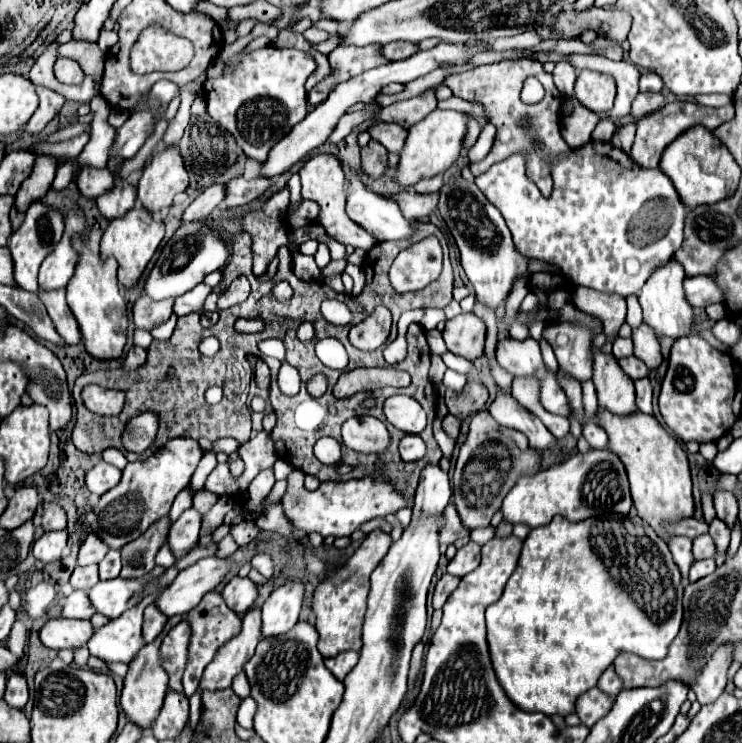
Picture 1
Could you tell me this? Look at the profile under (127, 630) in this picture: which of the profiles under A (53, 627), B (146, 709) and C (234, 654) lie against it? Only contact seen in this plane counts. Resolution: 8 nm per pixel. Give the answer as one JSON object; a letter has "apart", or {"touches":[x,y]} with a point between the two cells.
{"A":{"touches":[90,638]},"B":{"touches":[137,653]},"C":"apart"}

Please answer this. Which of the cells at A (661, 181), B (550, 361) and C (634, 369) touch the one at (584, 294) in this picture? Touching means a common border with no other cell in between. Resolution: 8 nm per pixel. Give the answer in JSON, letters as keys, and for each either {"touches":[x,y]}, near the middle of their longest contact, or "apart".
{"A":{"touches":[600,291]},"B":"apart","C":"apart"}

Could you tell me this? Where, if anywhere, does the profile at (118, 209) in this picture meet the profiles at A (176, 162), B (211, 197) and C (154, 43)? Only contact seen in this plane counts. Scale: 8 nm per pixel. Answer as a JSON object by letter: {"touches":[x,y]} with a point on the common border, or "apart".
{"A":{"touches":[135,194]},"B":"apart","C":"apart"}

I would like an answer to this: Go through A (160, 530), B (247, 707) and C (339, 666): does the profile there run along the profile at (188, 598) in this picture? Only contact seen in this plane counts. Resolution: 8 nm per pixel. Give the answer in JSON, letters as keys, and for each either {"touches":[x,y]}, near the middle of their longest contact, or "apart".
{"A":"apart","B":"apart","C":"apart"}

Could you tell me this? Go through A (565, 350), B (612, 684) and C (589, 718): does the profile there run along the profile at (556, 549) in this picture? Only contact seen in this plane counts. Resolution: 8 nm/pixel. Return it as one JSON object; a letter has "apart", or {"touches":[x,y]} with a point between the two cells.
{"A":"apart","B":{"touches":[602,673]},"C":{"touches":[579,695]}}

